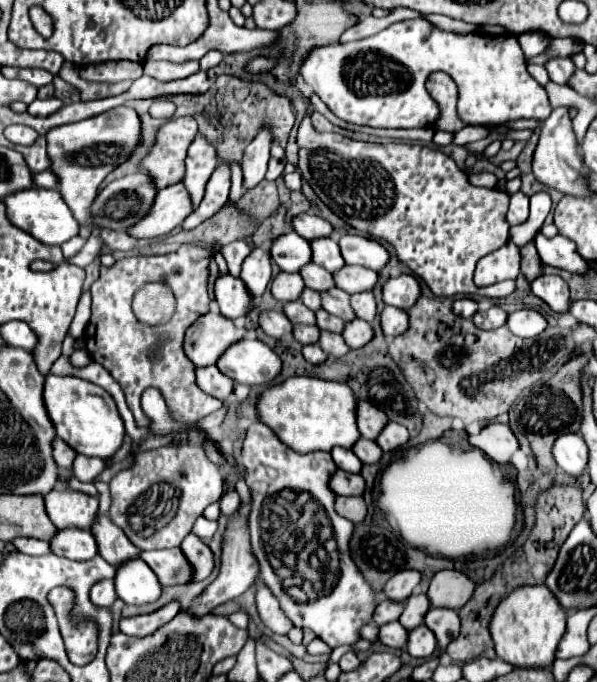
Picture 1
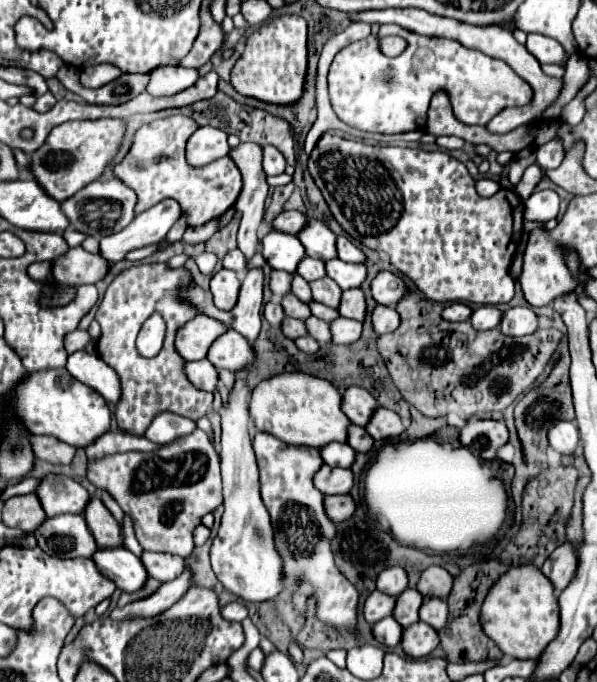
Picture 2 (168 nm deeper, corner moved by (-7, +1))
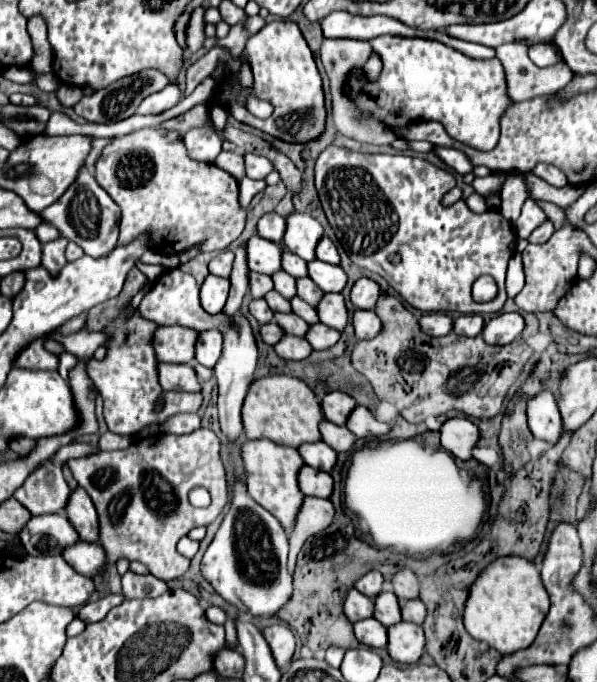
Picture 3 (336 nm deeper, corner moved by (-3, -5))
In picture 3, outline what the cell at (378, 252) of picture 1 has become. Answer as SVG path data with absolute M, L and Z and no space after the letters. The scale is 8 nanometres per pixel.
M324 236L320 240L320 246L316 248L316 258L322 262L328 262L328 264L340 264L340 254L328 236Z

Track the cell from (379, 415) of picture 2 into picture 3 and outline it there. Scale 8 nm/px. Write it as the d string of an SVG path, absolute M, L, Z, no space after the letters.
M366 406L354 408L346 426L348 426L350 432L356 434L356 438L368 438L368 434L372 438L382 438L390 432L390 426L384 424L384 422L378 422Z

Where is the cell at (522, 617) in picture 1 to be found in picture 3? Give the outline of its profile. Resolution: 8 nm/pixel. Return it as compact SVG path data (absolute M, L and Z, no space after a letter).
M506 556L494 560L476 578L476 584L472 584L464 612L464 626L472 638L486 642L490 648L498 650L500 656L510 656L528 648L536 640L548 608L548 594L534 564L518 556Z

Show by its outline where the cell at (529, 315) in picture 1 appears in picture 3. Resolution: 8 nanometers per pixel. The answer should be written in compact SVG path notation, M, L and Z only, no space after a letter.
M518 312L500 314L484 326L484 340L488 344L510 344L524 330L524 318Z

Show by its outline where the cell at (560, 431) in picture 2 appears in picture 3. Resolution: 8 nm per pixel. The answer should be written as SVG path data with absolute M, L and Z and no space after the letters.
M544 390L540 396L528 402L528 426L534 438L556 444L564 432L562 416L558 410L558 402L552 392Z

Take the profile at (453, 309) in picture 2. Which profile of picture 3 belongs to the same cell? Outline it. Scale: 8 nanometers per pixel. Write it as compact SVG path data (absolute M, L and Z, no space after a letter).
M424 314L420 318L422 330L428 332L430 336L444 336L444 334L452 332L452 324L454 324L454 320L448 314Z

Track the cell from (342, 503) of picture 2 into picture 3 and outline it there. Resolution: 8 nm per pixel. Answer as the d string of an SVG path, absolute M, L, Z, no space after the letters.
M306 498L296 520L296 528L290 534L290 556L288 556L288 572L294 574L296 556L302 550L306 538L326 530L336 516L336 508L330 500L324 498Z

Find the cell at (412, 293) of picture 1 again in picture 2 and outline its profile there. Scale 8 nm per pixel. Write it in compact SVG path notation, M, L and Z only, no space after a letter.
M384 270L384 272L378 272L378 276L372 280L370 292L372 292L372 298L378 304L394 306L404 296L406 286L404 286L404 282L402 282L400 276Z

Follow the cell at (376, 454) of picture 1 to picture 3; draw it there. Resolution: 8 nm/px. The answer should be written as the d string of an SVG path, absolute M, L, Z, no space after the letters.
M324 422L322 428L322 440L332 446L336 452L350 452L356 444L356 436L352 436L352 432L348 432L346 426L336 426L332 422Z

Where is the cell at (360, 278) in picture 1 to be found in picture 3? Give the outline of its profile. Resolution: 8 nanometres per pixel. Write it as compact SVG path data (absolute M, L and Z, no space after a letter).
M320 260L308 262L308 276L324 292L342 292L346 282L348 282L348 274L340 266L334 266L334 264L328 264L328 262L320 262Z

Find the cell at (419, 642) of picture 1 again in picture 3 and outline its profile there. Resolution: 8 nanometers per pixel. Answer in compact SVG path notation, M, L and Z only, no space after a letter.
M400 622L388 628L388 652L398 664L416 664L424 654L426 636L418 624Z

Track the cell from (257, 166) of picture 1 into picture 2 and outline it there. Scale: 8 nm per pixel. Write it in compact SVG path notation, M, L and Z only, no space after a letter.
M238 144L236 148L230 148L228 156L236 162L238 170L242 172L242 192L236 200L236 210L242 212L242 222L240 222L240 230L238 230L238 248L242 250L242 254L246 256L246 260L250 260L256 254L256 246L260 242L258 238L258 226L262 222L264 216L264 200L268 194L268 184L266 184L266 174L262 170L262 148L258 144Z

